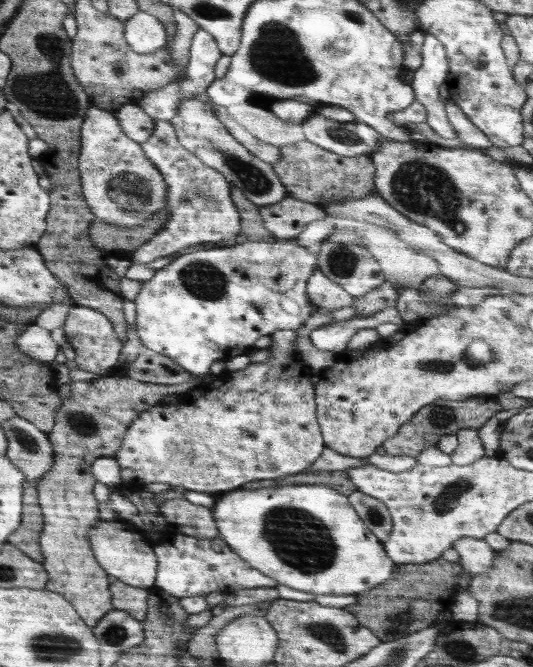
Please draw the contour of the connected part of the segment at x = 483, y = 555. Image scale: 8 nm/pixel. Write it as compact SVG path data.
M459 538L451 548L456 549L461 568L472 578L490 570L496 556L496 551L484 539Z

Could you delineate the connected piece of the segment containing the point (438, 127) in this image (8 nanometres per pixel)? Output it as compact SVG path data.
M424 33L424 43L419 50L422 57L422 64L419 69L415 70L412 80L412 87L414 87L414 94L416 95L416 102L423 104L427 110L426 124L442 138L446 140L456 140L459 137L456 130L448 117L446 117L446 102L448 97L439 94L438 88L444 84L446 76L448 74L448 55L446 55L446 49L444 45L430 33Z

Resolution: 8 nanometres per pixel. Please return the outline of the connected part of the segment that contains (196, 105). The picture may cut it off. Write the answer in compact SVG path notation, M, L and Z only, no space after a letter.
M196 93L188 99L184 99L176 111L176 115L169 121L172 122L178 142L198 157L206 166L220 171L228 183L239 188L239 192L254 205L258 207L276 205L278 202L289 197L286 187L276 176L269 162L260 160L253 155L244 145L232 136L226 129L224 123L218 119L214 109L198 97Z

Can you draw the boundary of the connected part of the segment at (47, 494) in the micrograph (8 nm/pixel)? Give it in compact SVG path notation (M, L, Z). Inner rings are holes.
M113 374L110 377L99 377L91 381L71 381L70 397L62 400L63 408L58 410L57 424L48 433L57 455L54 467L47 476L44 476L43 480L34 483L38 488L39 505L42 507L46 519L43 536L39 537L44 552L43 566L48 574L45 589L56 591L65 599L70 600L80 618L92 628L104 614L108 614L113 609L112 593L109 589L112 578L98 564L96 556L92 552L90 540L88 540L88 531L94 527L94 523L99 518L98 502L93 494L96 478L91 471L92 464L100 456L114 456L116 451L120 450L124 435L132 421L138 418L140 413L161 404L161 400L166 394L176 393L186 397L190 396L199 386L200 384L196 380L188 380L180 384L159 385L140 382L126 376L126 374Z

